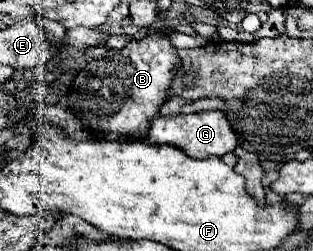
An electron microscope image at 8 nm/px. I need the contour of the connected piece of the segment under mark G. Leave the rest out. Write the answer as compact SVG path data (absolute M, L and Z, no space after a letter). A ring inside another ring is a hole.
M203 111L195 115L177 115L177 117L155 117L151 119L147 141L153 145L177 147L193 159L205 159L209 155L221 157L225 153L231 153L237 145L235 133L231 133L231 127L227 127L227 117L223 115L223 111Z

